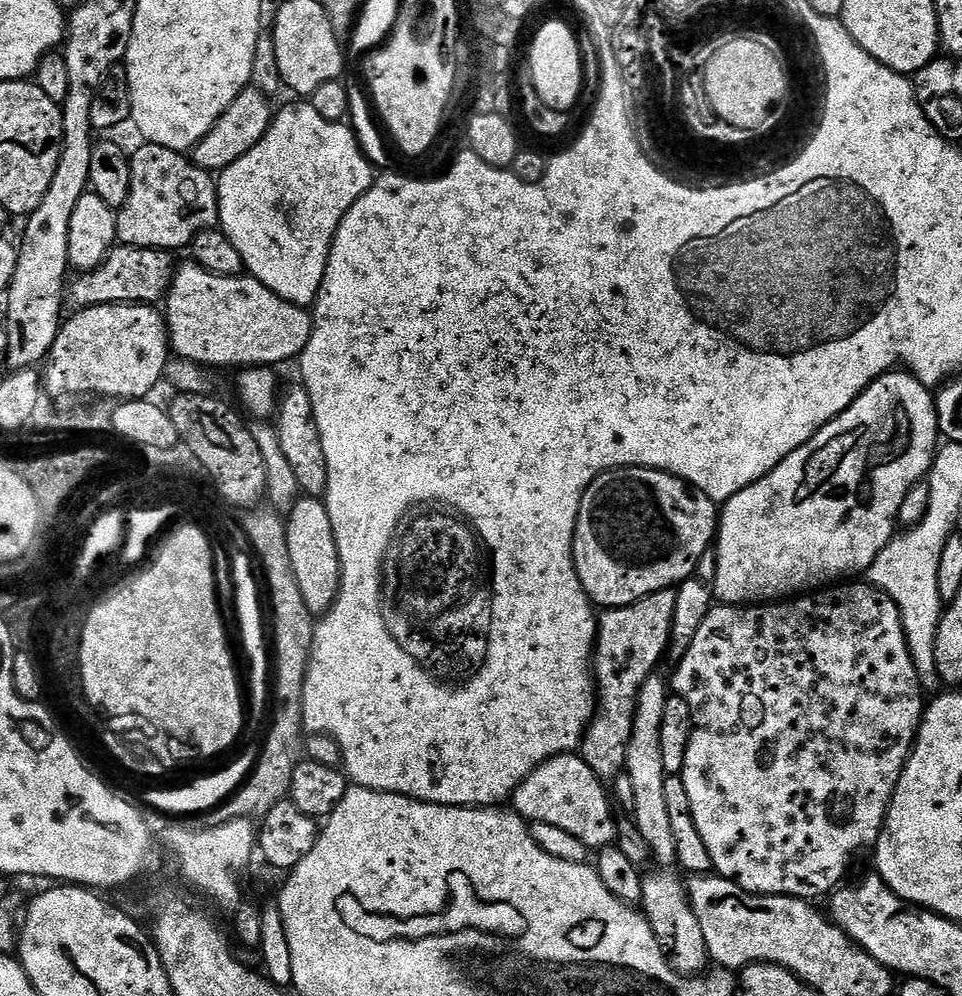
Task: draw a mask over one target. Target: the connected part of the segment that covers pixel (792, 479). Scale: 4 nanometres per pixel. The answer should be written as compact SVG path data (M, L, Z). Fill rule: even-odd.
M893 370L882 374L874 382L870 382L870 386L866 386L866 390L862 390L862 394L858 398L854 398L852 405L845 410L842 414L838 414L826 426L819 428L814 434L814 438L807 440L802 446L798 446L798 450L794 450L782 462L778 462L778 466L774 466L774 470L770 470L770 474L766 474L758 482L754 482L750 486L746 486L746 490L742 490L738 494L734 494L730 499L723 501L722 511L718 516L718 535L714 541L714 551L716 553L716 574L714 577L714 596L720 604L735 604L737 606L755 606L757 604L766 604L769 602L779 602L789 598L795 598L801 594L811 593L813 590L823 589L825 586L835 585L837 582L843 581L845 578L856 578L859 574L867 573L869 566L874 562L874 558L878 558L878 554L889 544L893 536L898 532L899 510L902 508L903 499L916 483L923 481L928 473L932 470L932 461L935 460L938 451L938 443L941 439L940 427L938 426L938 418L936 417L936 401L933 393L927 388L923 382L911 372L907 370Z

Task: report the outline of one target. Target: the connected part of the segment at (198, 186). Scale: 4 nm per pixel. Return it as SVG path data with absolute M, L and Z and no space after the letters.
M147 142L141 145L141 148L136 153L133 151L130 156L132 161L130 198L126 198L124 205L116 212L116 239L119 243L129 244L135 248L187 249L193 238L202 230L217 227L220 223L217 181L213 173L192 163L185 153Z

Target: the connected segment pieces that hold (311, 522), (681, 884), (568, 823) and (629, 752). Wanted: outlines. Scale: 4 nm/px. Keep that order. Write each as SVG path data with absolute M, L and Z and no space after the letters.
M300 498L287 513L286 523L290 562L294 566L294 578L298 578L298 590L302 590L302 598L306 598L306 606L313 617L319 618L332 607L340 593L340 559L334 530L330 526L330 514L323 499Z
M645 871L643 878L642 911L650 922L662 950L667 954L670 966L682 976L699 977L709 967L710 959L702 926L698 924L698 917L688 899L685 881L680 881L672 872Z
M564 752L560 756L539 764L520 783L516 793L510 797L510 804L518 815L524 817L525 821L532 824L547 822L549 826L559 826L562 830L566 830L566 834L574 834L574 838L578 838L590 850L599 850L617 843L618 820L617 817L612 817L614 804L610 799L609 789L605 781L596 777L594 770L590 770L590 766L586 766L586 762L579 754Z
M653 674L646 678L640 687L636 699L634 714L634 730L630 734L630 746L626 750L626 772L630 776L631 788L634 789L634 804L630 816L638 828L649 850L652 860L664 868L677 867L676 851L674 850L674 834L670 827L670 813L666 807L666 778L668 773L662 766L662 714L666 711L666 702L670 695L669 685L660 677Z

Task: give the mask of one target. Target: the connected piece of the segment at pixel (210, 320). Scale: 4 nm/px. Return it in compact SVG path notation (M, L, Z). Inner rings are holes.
M187 262L175 269L172 277L172 285L168 287L168 295L166 297L166 305L168 304L168 312L166 308L166 323L168 325L168 338L170 348L177 357L182 359L193 360L198 365L211 366L216 368L248 368L251 364L284 364L287 360L295 361L306 350L306 342L310 342L310 334L312 333L312 313L307 307L299 304L291 304L286 302L278 294L274 294L263 284L258 282L254 277L241 274L238 276L219 276L213 272L207 272L201 264L195 262Z

